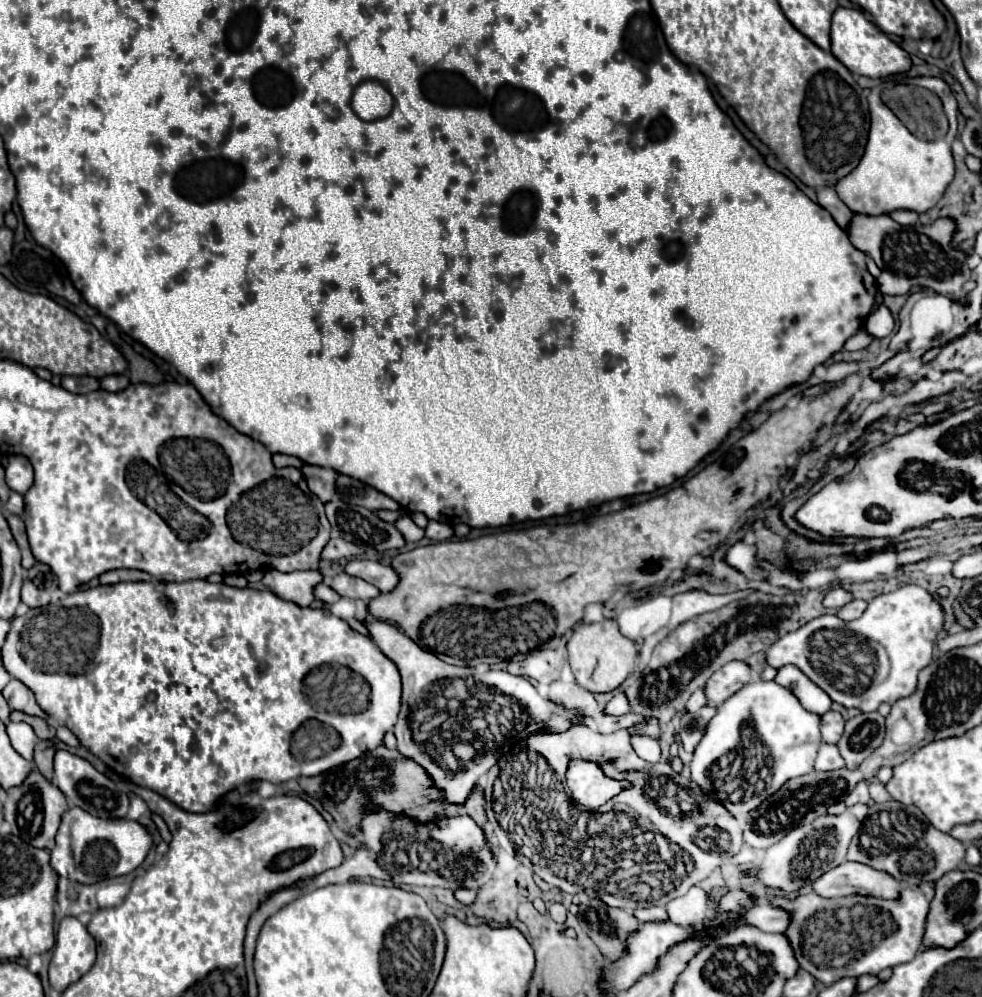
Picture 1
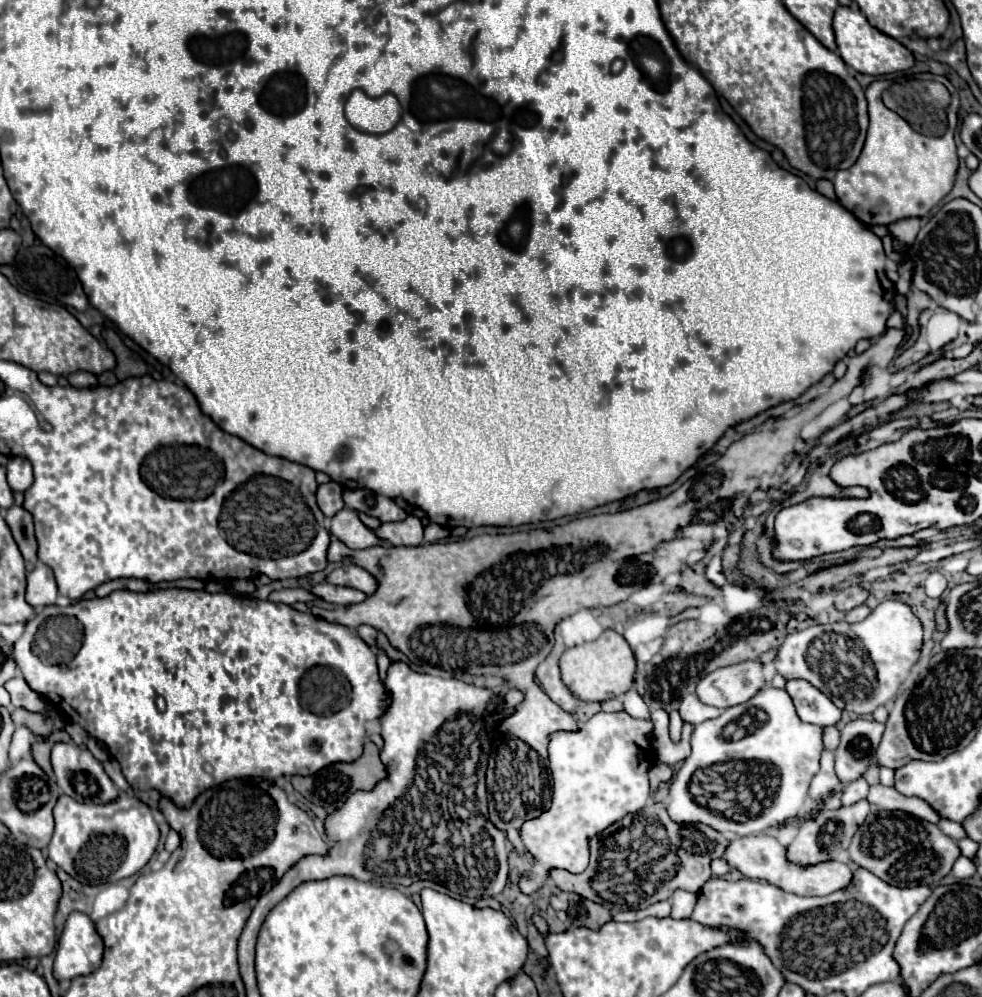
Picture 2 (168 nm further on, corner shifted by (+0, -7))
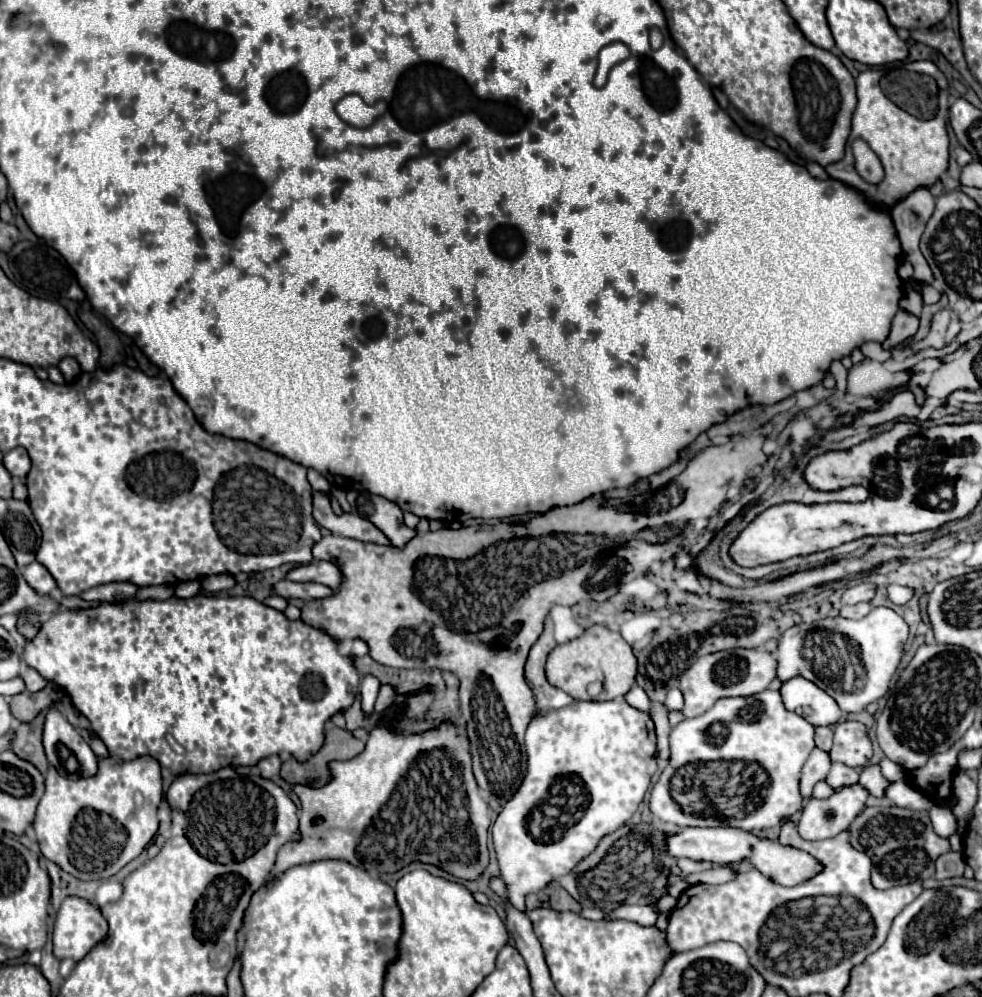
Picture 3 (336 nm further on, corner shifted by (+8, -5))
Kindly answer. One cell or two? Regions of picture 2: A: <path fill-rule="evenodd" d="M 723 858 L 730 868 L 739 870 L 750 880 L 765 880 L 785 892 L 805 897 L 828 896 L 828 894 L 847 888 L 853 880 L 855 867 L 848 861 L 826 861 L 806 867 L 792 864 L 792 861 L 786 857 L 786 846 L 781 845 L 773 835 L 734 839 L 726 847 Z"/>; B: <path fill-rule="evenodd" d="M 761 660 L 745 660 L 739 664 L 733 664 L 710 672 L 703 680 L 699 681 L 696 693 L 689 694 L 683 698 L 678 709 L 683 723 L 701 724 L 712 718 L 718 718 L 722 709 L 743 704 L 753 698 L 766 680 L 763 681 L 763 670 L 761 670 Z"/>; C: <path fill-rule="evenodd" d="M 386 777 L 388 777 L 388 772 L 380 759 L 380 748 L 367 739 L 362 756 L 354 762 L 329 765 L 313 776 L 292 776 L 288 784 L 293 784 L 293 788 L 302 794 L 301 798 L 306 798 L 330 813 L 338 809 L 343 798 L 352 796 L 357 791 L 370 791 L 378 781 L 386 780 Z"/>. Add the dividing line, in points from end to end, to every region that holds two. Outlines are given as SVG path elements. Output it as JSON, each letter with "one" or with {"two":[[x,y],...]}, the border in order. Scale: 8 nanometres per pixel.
{"A":"one","B":{"two":[[696,693],[697,697],[705,703],[721,709]]},"C":"one"}

